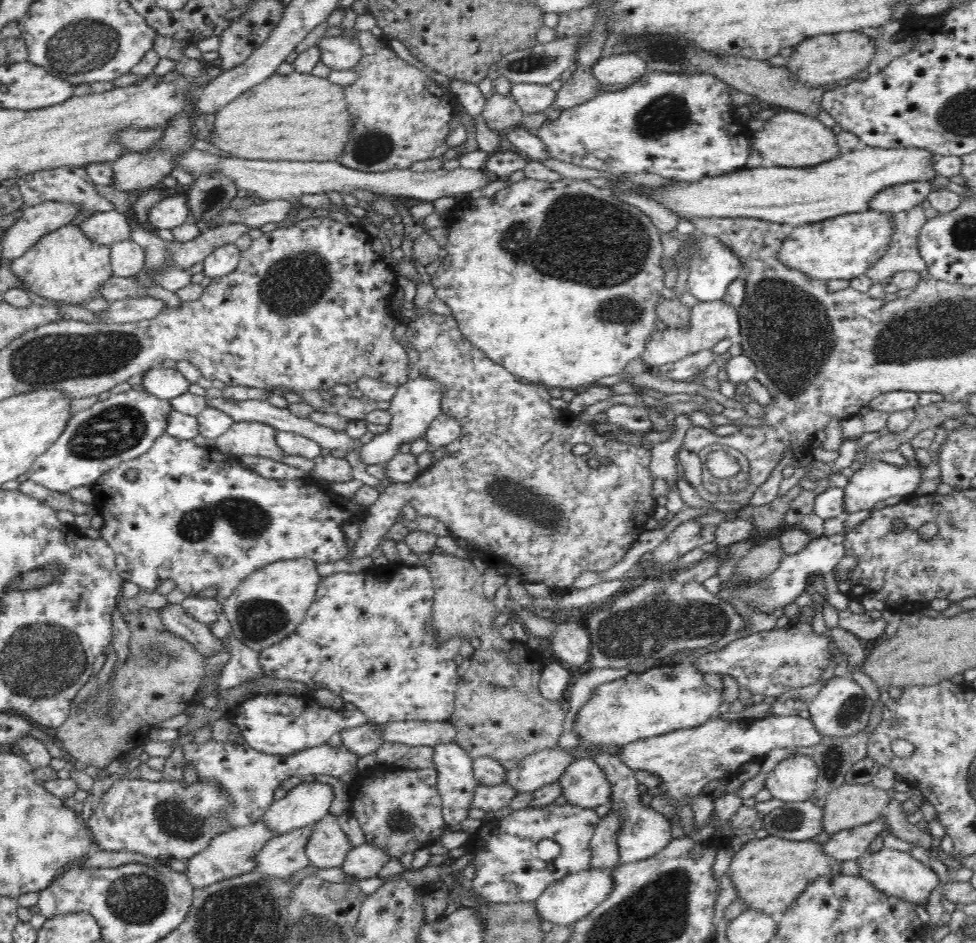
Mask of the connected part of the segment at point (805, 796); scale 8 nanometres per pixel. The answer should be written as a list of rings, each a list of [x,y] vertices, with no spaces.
[[[792,755],[766,773],[765,788],[772,793],[772,799],[784,803],[807,802],[816,791],[818,775],[819,768],[813,758]]]

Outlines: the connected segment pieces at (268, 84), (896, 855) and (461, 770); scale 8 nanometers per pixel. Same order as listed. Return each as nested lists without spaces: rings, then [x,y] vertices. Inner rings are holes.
[[[274,73],[265,82],[246,90],[212,116],[211,135],[207,141],[214,148],[228,152],[230,156],[250,160],[332,161],[337,160],[338,154],[342,154],[344,144],[351,137],[354,126],[351,120],[344,87],[312,74],[292,73],[281,76]]]
[[[882,847],[878,852],[863,852],[856,859],[860,866],[859,876],[871,882],[877,889],[888,896],[897,896],[902,900],[911,902],[919,910],[927,904],[930,892],[938,886],[940,879],[928,864],[924,864],[912,857],[910,852],[898,851]]]
[[[441,742],[435,744],[433,761],[437,770],[437,790],[442,800],[443,819],[446,824],[460,824],[462,820],[468,818],[468,810],[472,808],[472,796],[476,792],[476,788],[480,786],[479,782],[474,778],[472,763],[473,758],[461,748],[456,742]]]

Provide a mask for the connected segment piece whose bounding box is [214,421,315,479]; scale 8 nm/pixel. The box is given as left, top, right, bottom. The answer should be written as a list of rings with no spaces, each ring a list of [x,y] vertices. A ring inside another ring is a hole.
[[[235,422],[222,436],[214,439],[214,447],[234,457],[250,455],[269,458],[299,468],[303,475],[315,479],[313,459],[290,456],[284,452],[275,440],[276,431],[278,430],[262,422]]]

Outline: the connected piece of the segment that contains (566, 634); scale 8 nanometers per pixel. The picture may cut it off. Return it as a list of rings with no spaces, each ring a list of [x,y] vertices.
[[[564,622],[550,636],[556,659],[567,667],[586,669],[591,658],[591,643],[586,624]]]

